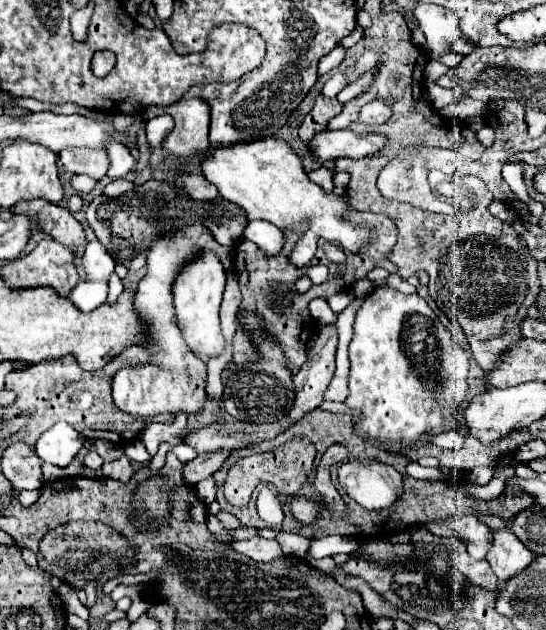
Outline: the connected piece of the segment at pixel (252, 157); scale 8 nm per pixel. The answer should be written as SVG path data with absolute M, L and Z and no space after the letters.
M270 136L246 144L216 146L202 156L202 174L210 184L216 184L222 198L244 208L248 212L248 220L266 220L280 230L288 230L298 222L308 222L308 230L290 254L290 262L300 268L310 264L322 242L332 242L350 252L358 252L368 244L370 230L342 218L346 210L346 196L326 194L310 182L302 160L282 138Z

